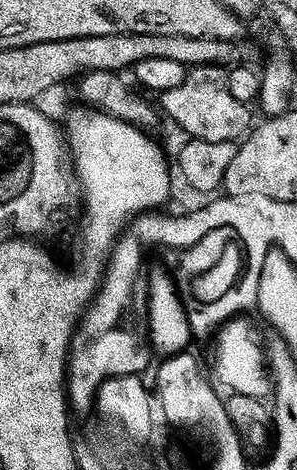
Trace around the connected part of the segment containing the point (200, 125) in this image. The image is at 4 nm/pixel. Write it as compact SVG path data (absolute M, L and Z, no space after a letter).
M194 66L192 69L188 71L185 75L185 79L183 80L183 84L179 84L179 88L171 88L170 90L164 91L160 95L161 98L161 106L160 109L163 111L165 109L165 114L170 118L171 121L174 122L175 125L178 126L181 130L186 130L186 135L189 138L198 138L199 140L215 140L216 142L237 142L238 139L242 137L250 129L251 121L249 122L249 110L250 107L246 105L246 103L240 102L235 99L231 94L231 88L229 87L229 75L226 73L224 69L220 66Z

